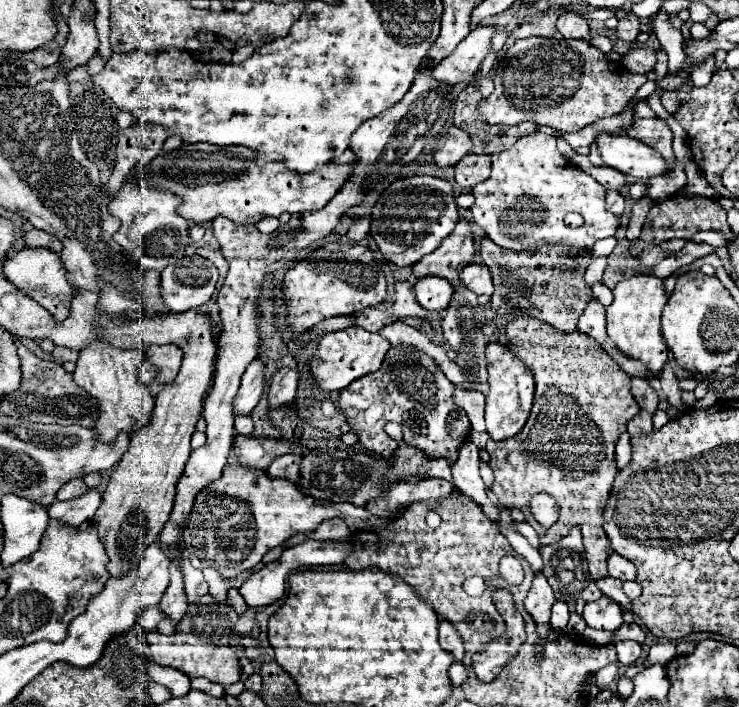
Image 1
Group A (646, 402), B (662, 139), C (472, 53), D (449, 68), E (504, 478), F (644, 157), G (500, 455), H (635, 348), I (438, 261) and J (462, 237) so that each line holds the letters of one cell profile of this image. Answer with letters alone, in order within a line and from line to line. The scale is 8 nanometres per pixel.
A
B
C D
E G
F
H
I J

